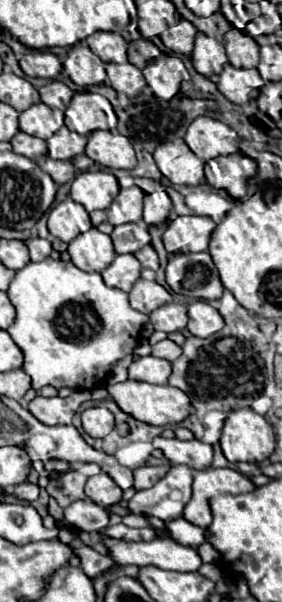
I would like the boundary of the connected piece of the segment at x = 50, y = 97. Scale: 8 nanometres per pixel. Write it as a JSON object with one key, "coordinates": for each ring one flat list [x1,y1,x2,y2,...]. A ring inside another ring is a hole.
{"coordinates":[[51,81,47,83,45,87,39,89,39,95,41,95,41,101,53,109,61,109,65,111,69,107,69,101,73,97,73,91,61,83,61,81]]}

